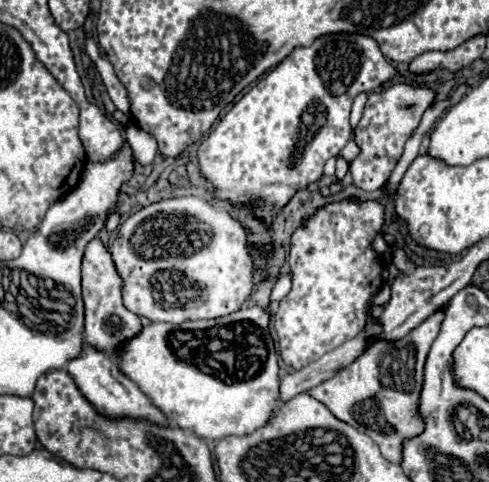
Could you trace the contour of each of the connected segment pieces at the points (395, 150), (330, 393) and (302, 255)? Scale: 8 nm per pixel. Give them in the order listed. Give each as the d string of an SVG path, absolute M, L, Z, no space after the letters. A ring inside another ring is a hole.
M396 83L394 87L388 87L382 93L368 95L364 115L358 127L354 129L354 141L362 149L362 153L350 163L356 187L364 191L376 191L388 181L392 169L396 167L404 151L404 143L412 137L414 129L422 119L422 113L432 105L432 101L434 101L434 91L430 87L406 85L406 83Z
M436 311L398 343L390 343L384 339L370 341L362 357L336 373L332 379L308 391L314 399L328 405L328 409L340 421L368 435L390 463L400 463L402 443L406 439L418 437L424 431L424 419L418 411L418 399L424 381L426 355L440 331L442 319L444 313Z
M342 199L304 217L302 225L292 233L288 249L292 289L274 315L280 355L288 367L306 367L356 337L368 323L370 299L384 285L384 263L372 249L372 241L382 225L382 203Z

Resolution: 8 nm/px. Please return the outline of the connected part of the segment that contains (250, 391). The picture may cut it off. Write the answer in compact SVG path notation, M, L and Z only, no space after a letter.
M242 307L236 313L218 317L218 319L210 319L210 321L186 321L180 325L172 325L172 323L152 323L148 327L142 329L140 335L136 335L134 339L130 339L128 343L124 343L124 347L120 349L120 369L124 371L126 377L130 377L150 399L156 407L160 407L164 411L164 415L168 417L168 423L174 427L180 427L184 431L192 431L196 437L200 439L224 439L228 435L250 435L256 429L264 427L270 417L274 415L274 411L280 405L280 379L278 379L278 359L276 359L276 349L268 331L268 313L262 311L260 307Z

